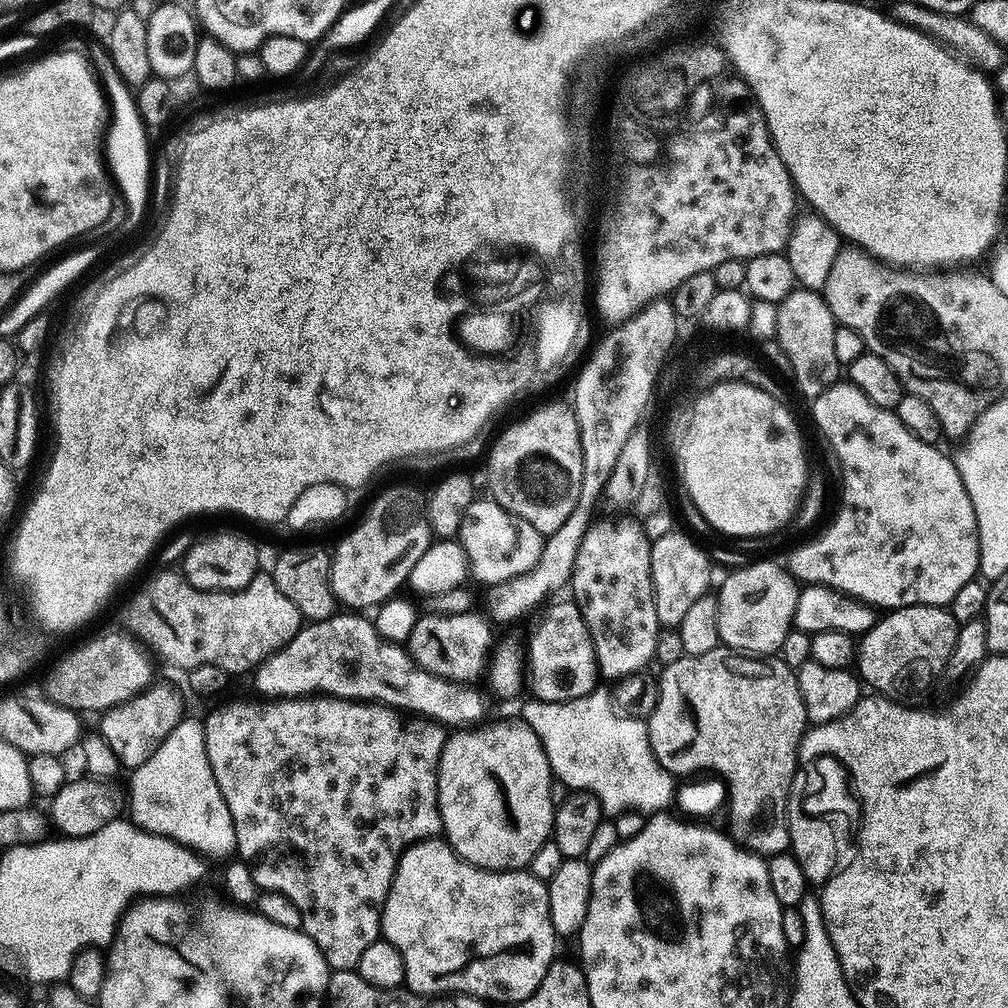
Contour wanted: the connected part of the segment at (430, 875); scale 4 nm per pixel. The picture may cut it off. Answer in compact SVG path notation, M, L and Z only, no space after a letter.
M443 838L419 840L416 844L410 845L397 859L396 873L384 903L384 911L380 914L380 927L383 939L389 940L402 954L404 984L408 991L415 992L425 998L435 997L435 992L452 992L451 994L463 994L479 998L485 1002L497 1000L500 1004L514 1006L519 1000L530 998L530 994L534 994L534 990L538 990L542 978L546 978L546 970L550 970L552 961L557 959L558 956L558 952L556 952L558 937L554 926L550 922L550 902L548 901L547 883L544 880L534 878L531 872L527 870L489 872L486 868L476 868L473 864L461 858L449 846L447 840Z

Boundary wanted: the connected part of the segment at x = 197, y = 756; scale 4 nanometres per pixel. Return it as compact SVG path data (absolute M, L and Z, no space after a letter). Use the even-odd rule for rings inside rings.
M199 719L180 720L158 750L154 750L154 754L142 766L135 768L131 776L130 816L139 828L155 836L176 840L205 857L228 856L236 852L230 806L226 806L226 798L222 798L222 790L218 790L218 782L214 782L206 754L204 726Z

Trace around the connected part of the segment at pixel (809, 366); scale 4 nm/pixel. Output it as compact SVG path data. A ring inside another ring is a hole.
M797 286L777 307L774 340L775 343L780 343L780 348L792 367L797 390L807 398L815 398L841 379L842 366L834 355L834 334L837 327L834 314L830 314L830 306L826 306L819 291Z

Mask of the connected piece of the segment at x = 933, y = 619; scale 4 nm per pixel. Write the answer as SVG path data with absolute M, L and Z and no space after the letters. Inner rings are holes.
M915 604L909 608L898 608L881 615L869 632L863 633L858 644L858 676L869 689L897 702L911 701L911 696L920 696L936 680L939 672L948 666L948 659L956 645L956 619L947 607L934 604Z

